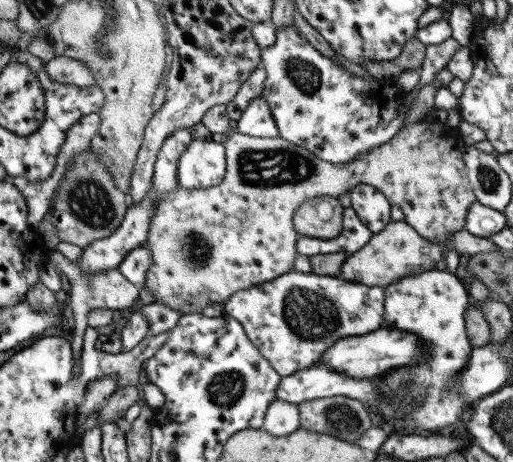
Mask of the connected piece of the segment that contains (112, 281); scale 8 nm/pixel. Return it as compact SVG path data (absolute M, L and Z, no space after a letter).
M52 251L50 262L59 267L71 284L71 311L75 318L75 330L73 332L73 341L70 343L70 348L73 358L73 377L81 376L81 354L83 351L84 334L88 328L88 316L95 309L101 309L106 312L125 309L131 307L140 299L139 288L131 283L118 269L108 269L104 272L94 274L84 274L80 268L80 261L71 260L63 257L59 251Z

